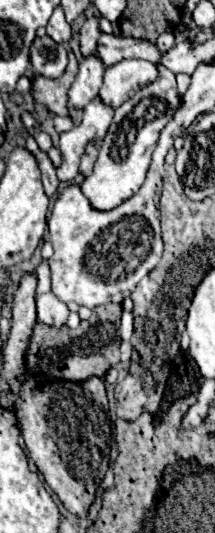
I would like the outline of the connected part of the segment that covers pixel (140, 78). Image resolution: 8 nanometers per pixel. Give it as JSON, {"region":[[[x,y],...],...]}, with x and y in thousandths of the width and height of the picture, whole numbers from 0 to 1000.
{"region":[[[567,113],[484,135],[484,158],[465,184],[493,195],[549,203],[567,191],[614,184],[642,165],[688,161],[735,146],[735,124],[688,113]]]}

